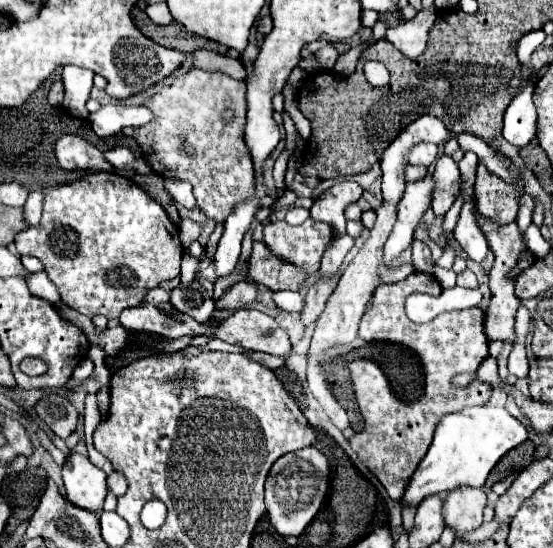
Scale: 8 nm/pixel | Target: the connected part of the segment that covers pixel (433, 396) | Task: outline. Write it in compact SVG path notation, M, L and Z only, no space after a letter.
M412 273L404 281L380 285L374 291L372 303L366 307L366 313L360 323L360 337L366 343L388 341L400 343L414 351L424 371L422 395L414 395L414 401L410 399L410 403L401 401L392 393L387 377L384 377L376 363L366 359L350 363L354 395L364 417L364 429L350 439L350 445L360 457L360 461L378 477L378 481L384 485L384 489L394 501L402 501L404 491L414 475L414 469L418 469L432 443L434 429L440 419L468 405L484 405L492 391L490 385L484 385L476 379L468 387L456 387L452 383L454 375L476 373L478 365L488 357L488 339L484 335L484 311L480 311L478 307L464 311L446 311L434 317L432 321L424 321L428 323L422 325L416 325L416 321L412 323L412 315L404 313L404 301L408 295L428 293L438 297L440 291L440 283L426 273Z

